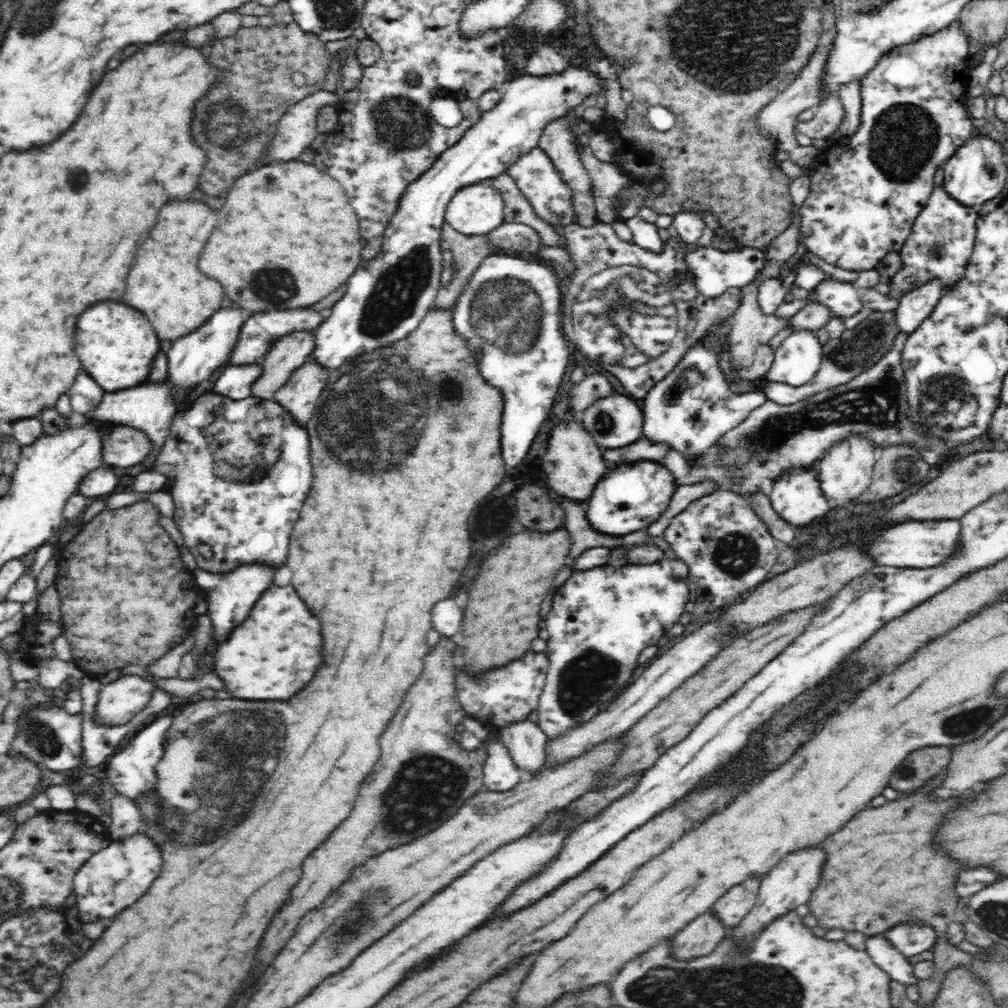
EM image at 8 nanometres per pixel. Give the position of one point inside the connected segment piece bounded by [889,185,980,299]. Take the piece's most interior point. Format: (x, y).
(943, 235)

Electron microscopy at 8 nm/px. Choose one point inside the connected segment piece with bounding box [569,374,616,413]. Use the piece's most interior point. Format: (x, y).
(582, 395)

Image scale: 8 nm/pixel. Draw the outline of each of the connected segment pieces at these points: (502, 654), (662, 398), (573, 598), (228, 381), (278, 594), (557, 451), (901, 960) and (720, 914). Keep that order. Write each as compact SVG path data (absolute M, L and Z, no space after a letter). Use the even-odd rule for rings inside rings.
M526 528L504 540L496 554L482 562L480 574L468 590L464 609L464 628L459 639L464 657L456 659L462 669L470 675L477 675L486 668L509 663L515 657L512 652L520 652L520 648L528 648L528 644L532 644L540 632L540 604L544 604L544 597L556 574L526 572L560 572L566 566L564 556L570 554L570 546L572 540L566 528L558 528L554 532Z
M731 318L716 323L697 345L692 345L682 355L674 370L639 401L644 413L643 436L646 439L666 443L688 457L703 455L716 438L744 422L749 412L767 399L763 391L740 394L730 391L718 363L720 346L729 340L730 328Z
M660 559L652 564L628 564L622 568L600 566L590 570L576 570L555 592L554 602L546 616L546 630L550 635L545 650L549 661L546 685L539 699L538 725L549 739L563 736L568 728L586 724L599 712L606 710L610 700L618 697L638 669L638 656L644 648L656 645L684 614L689 601L688 567L680 559Z
M261 363L248 364L248 367L226 368L212 386L211 393L242 400L251 395L251 384L260 376Z
M272 586L268 588L260 600L254 604L252 612L248 618L230 632L228 640L220 644L214 652L214 672L224 680L226 690L234 698L244 698L244 700L290 700L296 692L300 692L308 682L312 682L314 672L322 664L324 648L322 644L322 634L320 634L320 622L318 618L306 608L306 604L300 600L296 590L288 586Z
M580 422L558 424L548 438L547 449L541 458L544 474L548 478L548 490L556 490L562 496L572 500L586 501L596 488L596 484L607 474L608 468L603 452L594 437L586 431Z
M879 935L874 936L865 942L866 952L872 957L872 961L887 972L891 980L897 980L905 985L919 984L920 980L914 974L913 966L908 962L906 956L897 951L886 938Z
M750 875L740 880L740 883L729 888L712 906L711 910L716 913L716 917L722 921L724 929L728 932L738 926L755 906L762 880L760 875Z

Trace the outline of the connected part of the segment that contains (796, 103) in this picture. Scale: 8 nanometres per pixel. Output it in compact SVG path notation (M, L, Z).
M834 28L822 31L814 54L811 55L811 59L806 66L800 70L798 78L792 84L788 84L788 87L780 92L779 96L776 96L776 99L772 100L770 104L766 104L759 113L760 132L763 132L764 136L768 136L771 140L777 142L780 156L784 155L788 160L800 167L809 168L813 164L815 157L819 156L819 152L817 149L814 150L811 147L798 144L796 137L794 137L796 133L794 125L797 121L797 116L803 110L816 107L822 101L822 96L824 96L822 80L824 80L824 74L826 74L826 60L828 60L828 54L832 50L834 38L836 38L836 30Z

